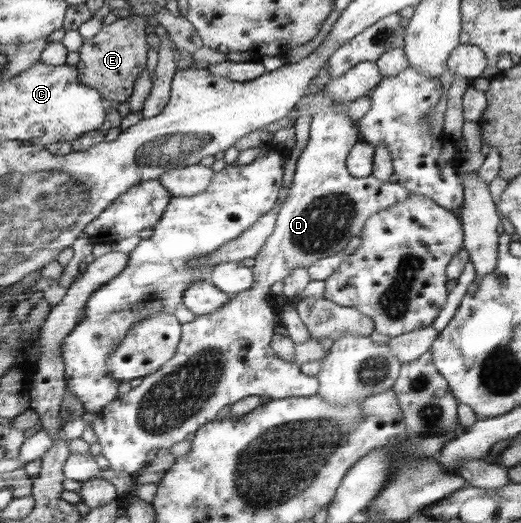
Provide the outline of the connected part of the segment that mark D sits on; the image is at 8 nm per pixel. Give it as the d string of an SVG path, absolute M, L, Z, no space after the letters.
M364 61L353 66L344 75L333 78L323 88L325 96L331 98L333 105L317 112L311 120L309 137L306 146L295 164L293 181L287 200L281 206L276 221L276 228L264 244L260 253L254 258L255 266L253 286L244 293L224 304L216 313L196 317L193 322L185 324L183 337L175 356L162 365L156 372L142 378L142 384L111 402L93 420L93 431L98 436L98 444L102 446L102 455L110 463L110 471L121 471L133 477L139 476L148 464L146 454L154 448L168 448L186 440L202 425L216 420L216 414L238 400L246 397L263 397L282 400L288 397L312 397L318 394L321 384L314 375L307 375L296 362L286 362L278 354L272 352L274 322L272 310L268 306L270 290L279 281L293 274L298 267L308 269L314 262L332 256L350 243L353 236L358 236L365 222L373 214L386 210L399 202L404 202L411 192L400 183L382 181L372 176L354 178L349 173L348 158L353 146L361 140L356 120L343 109L349 102L362 96L370 96L371 92L383 80L376 62Z

